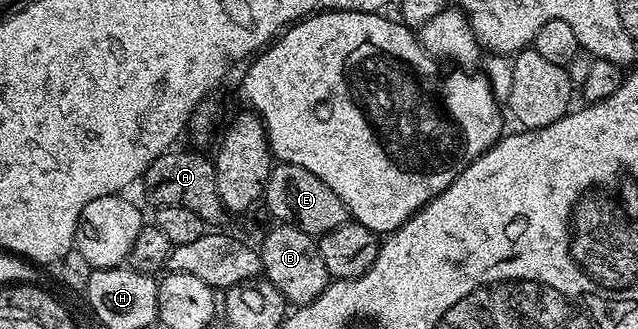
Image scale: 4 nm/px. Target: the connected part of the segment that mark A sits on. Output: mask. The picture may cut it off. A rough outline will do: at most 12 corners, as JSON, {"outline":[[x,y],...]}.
{"outline":[[200,153],[154,159],[142,186],[153,206],[225,216],[216,167]]}

